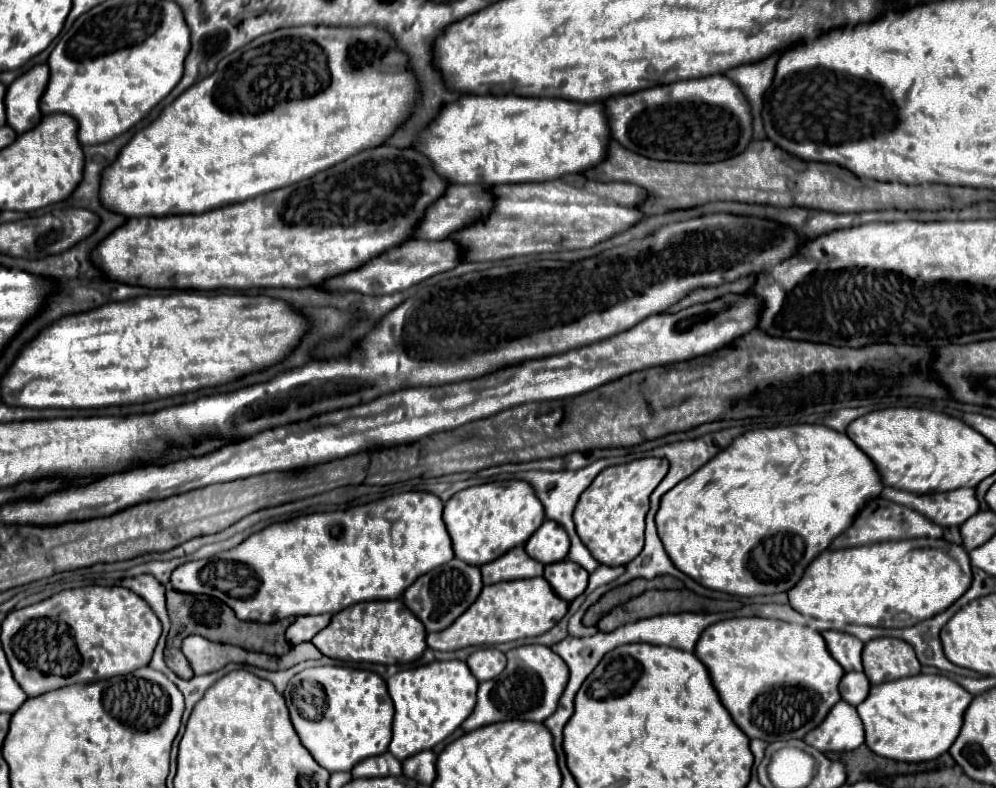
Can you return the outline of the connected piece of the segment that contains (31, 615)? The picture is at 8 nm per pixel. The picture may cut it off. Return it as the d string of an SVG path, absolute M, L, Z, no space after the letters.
M85 586L63 590L39 604L9 612L1 624L3 650L15 680L27 696L41 696L69 684L97 682L143 668L149 664L159 636L161 622L155 618L153 610L149 610L143 598L137 598L137 594L123 586Z

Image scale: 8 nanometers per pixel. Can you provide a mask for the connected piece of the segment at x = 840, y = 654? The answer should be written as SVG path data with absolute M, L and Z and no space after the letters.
M835 630L823 632L823 638L827 642L831 656L845 668L845 672L851 672L851 670L863 672L863 666L861 666L863 642L859 638L845 632L835 632Z

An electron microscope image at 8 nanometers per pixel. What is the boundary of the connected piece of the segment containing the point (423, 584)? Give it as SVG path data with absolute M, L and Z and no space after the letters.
M453 558L451 562L423 574L417 578L403 594L405 606L413 610L413 614L425 624L427 632L441 632L451 626L479 596L483 588L481 572L477 566L467 566L465 562Z

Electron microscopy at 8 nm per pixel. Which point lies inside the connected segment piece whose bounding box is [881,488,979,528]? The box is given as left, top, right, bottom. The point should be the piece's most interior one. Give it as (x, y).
(952, 508)

